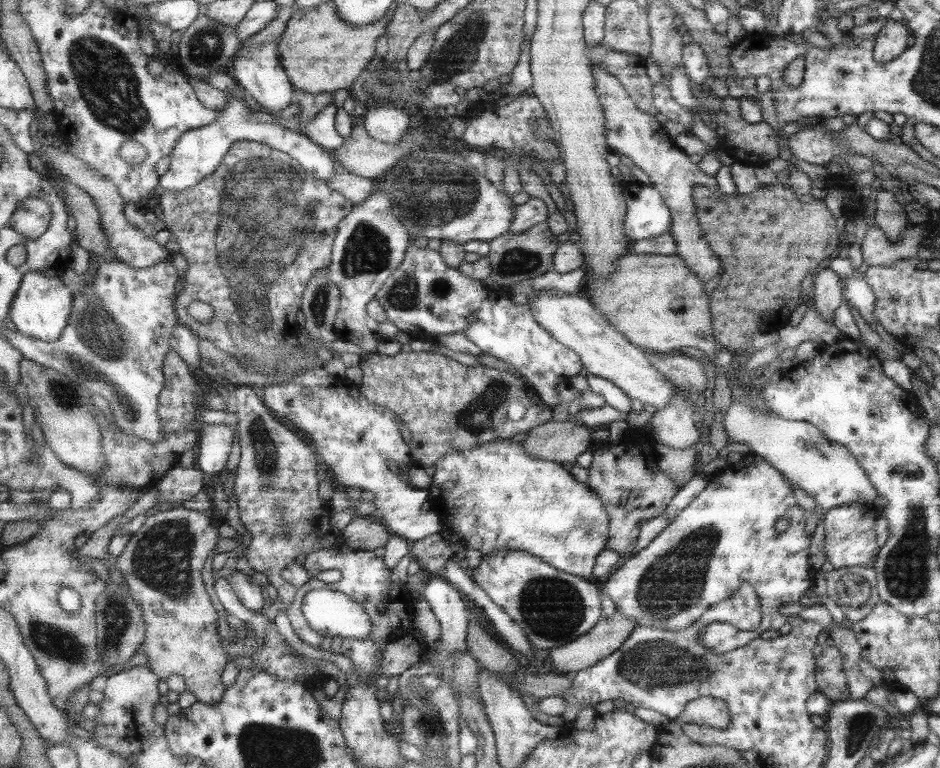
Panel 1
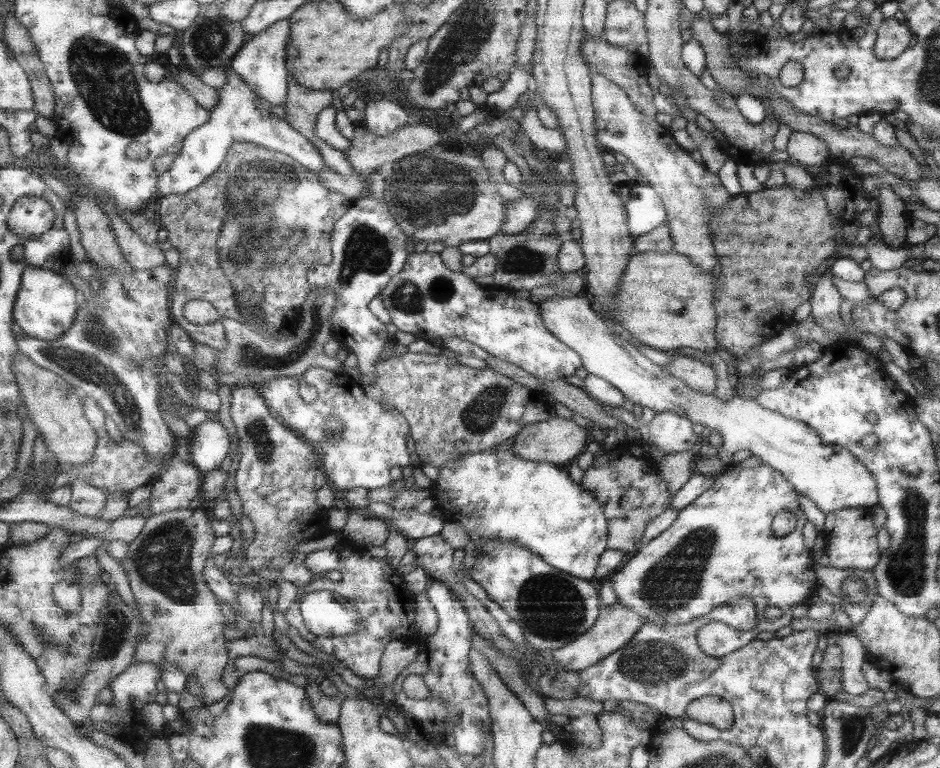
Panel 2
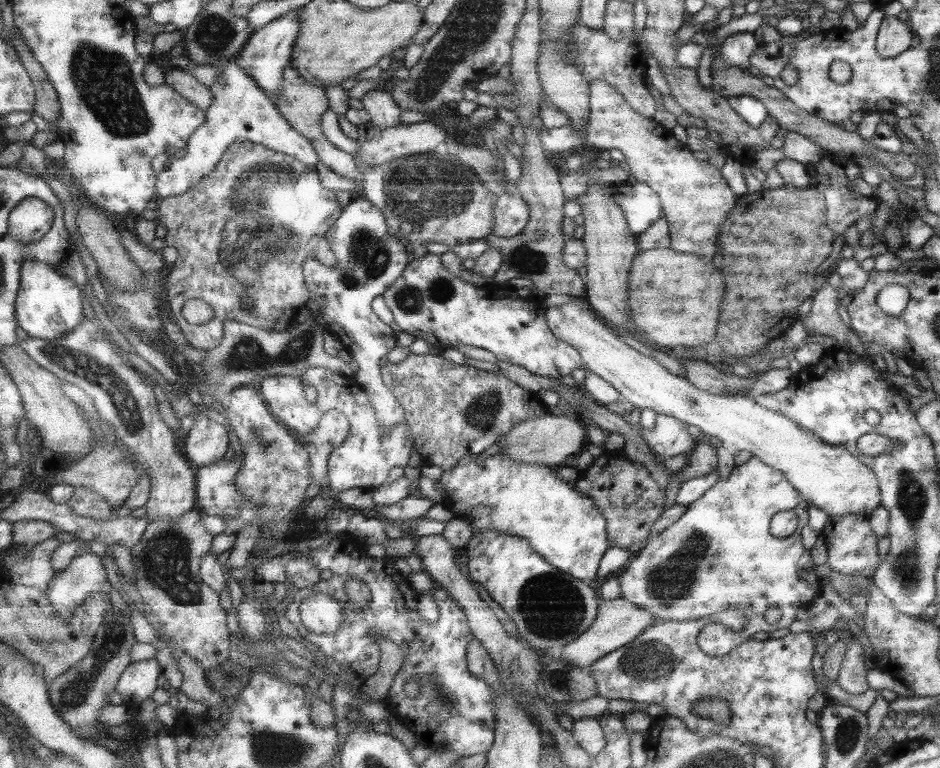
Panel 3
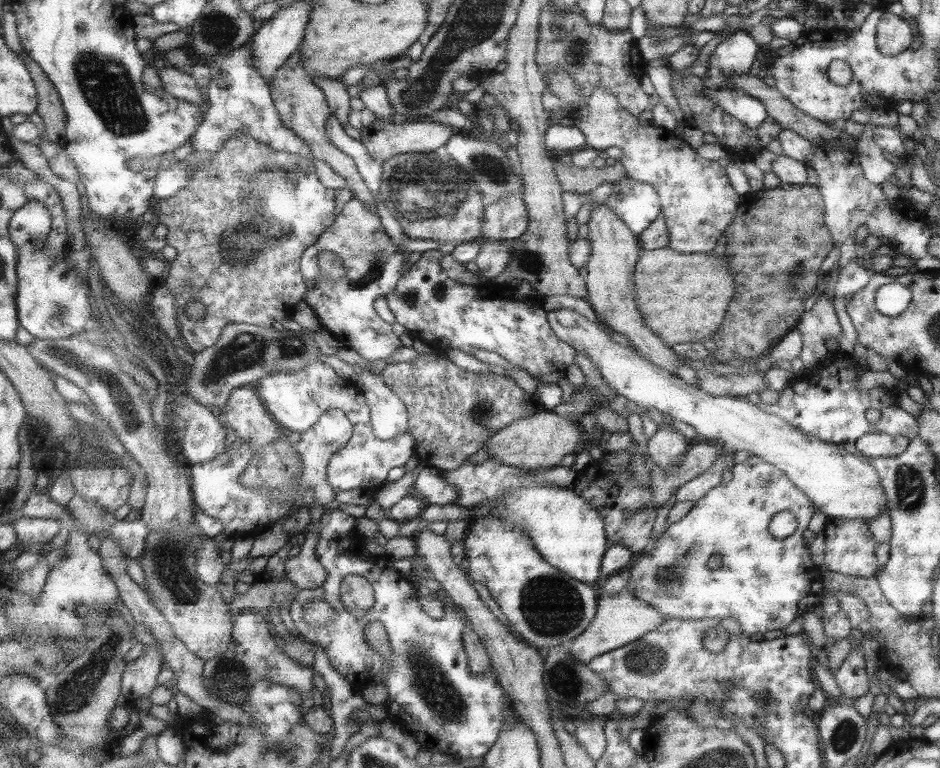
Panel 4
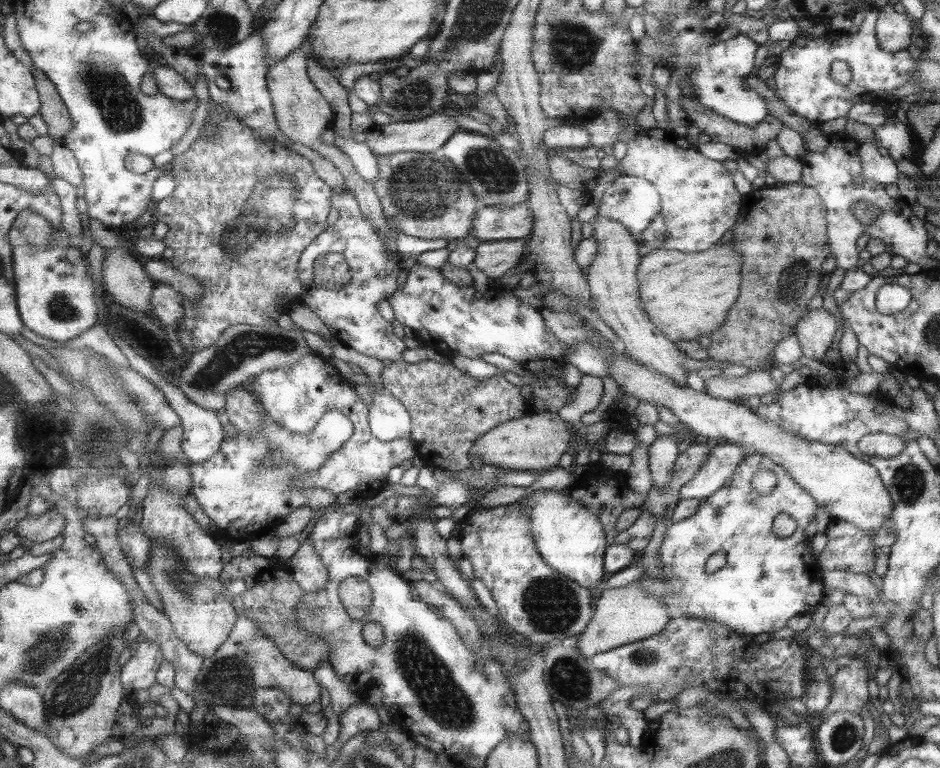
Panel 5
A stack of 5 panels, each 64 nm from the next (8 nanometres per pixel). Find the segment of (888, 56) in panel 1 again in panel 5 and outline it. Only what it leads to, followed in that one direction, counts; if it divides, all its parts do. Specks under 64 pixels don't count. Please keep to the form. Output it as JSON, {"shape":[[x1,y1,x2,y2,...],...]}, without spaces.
{"shape":[[888,5,876,11,874,33,881,50,892,53,909,46,911,33,915,30,911,17,896,12,892,6]]}

